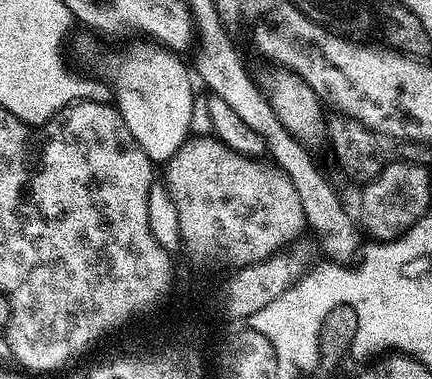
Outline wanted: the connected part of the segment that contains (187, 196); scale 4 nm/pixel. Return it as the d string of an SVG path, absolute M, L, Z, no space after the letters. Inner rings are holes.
M216 138L208 139L186 140L181 149L164 165L169 200L177 211L177 224L181 227L182 234L193 244L218 248L226 256L224 259L230 265L235 264L234 266L258 264L274 252L280 252L286 246L292 245L296 241L293 239L301 231L306 231L307 225L303 202L299 202L299 194L289 177L274 167L261 165L258 159L232 152Z

